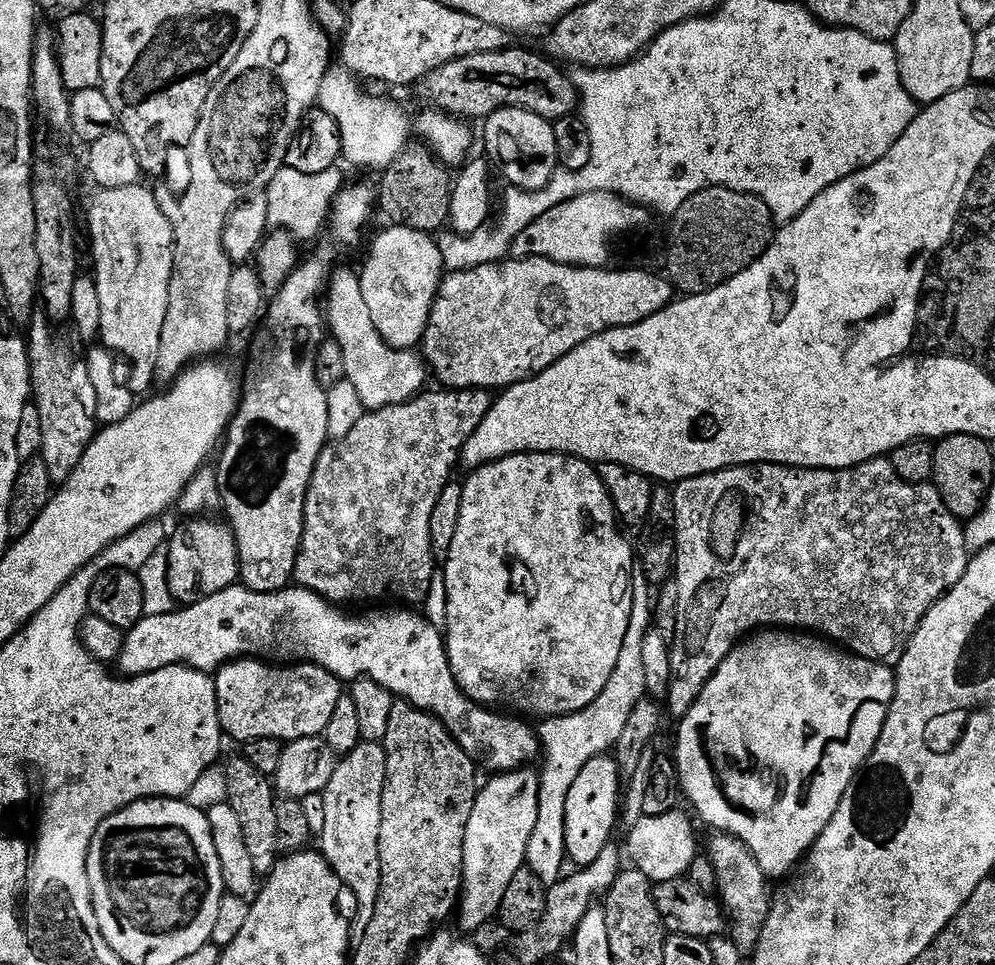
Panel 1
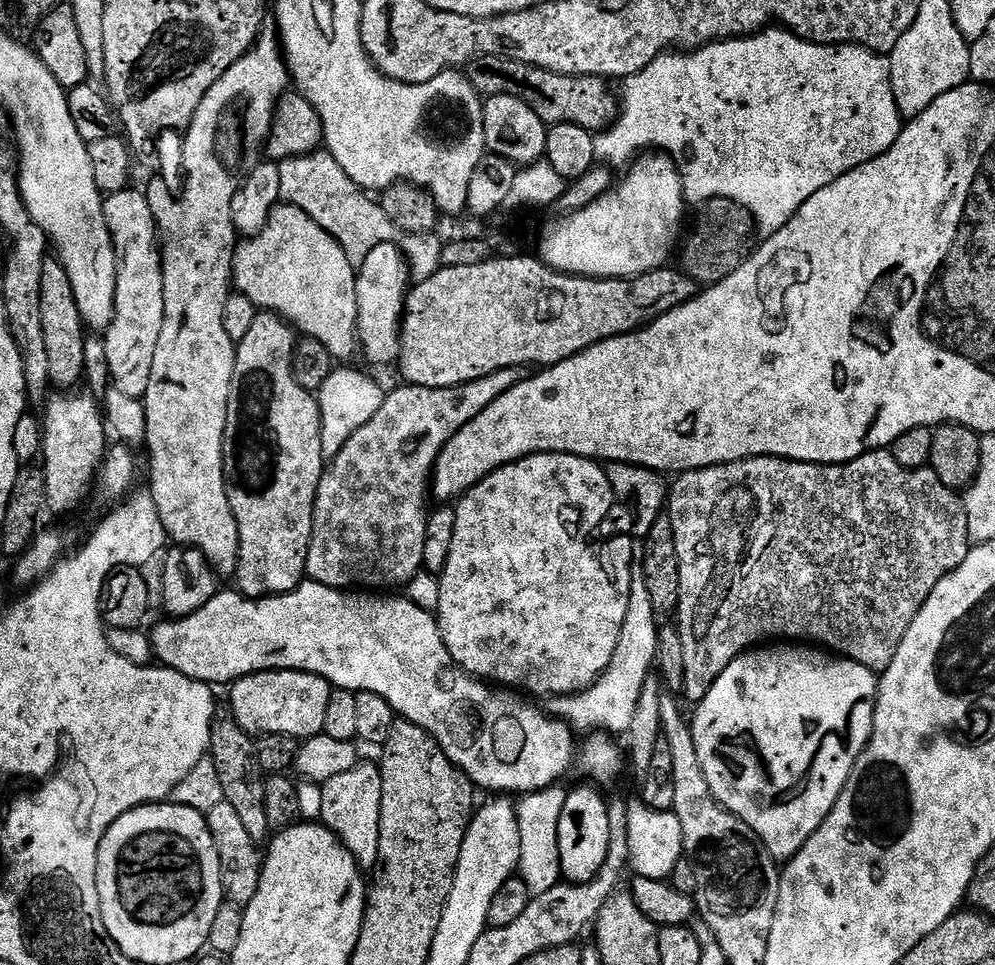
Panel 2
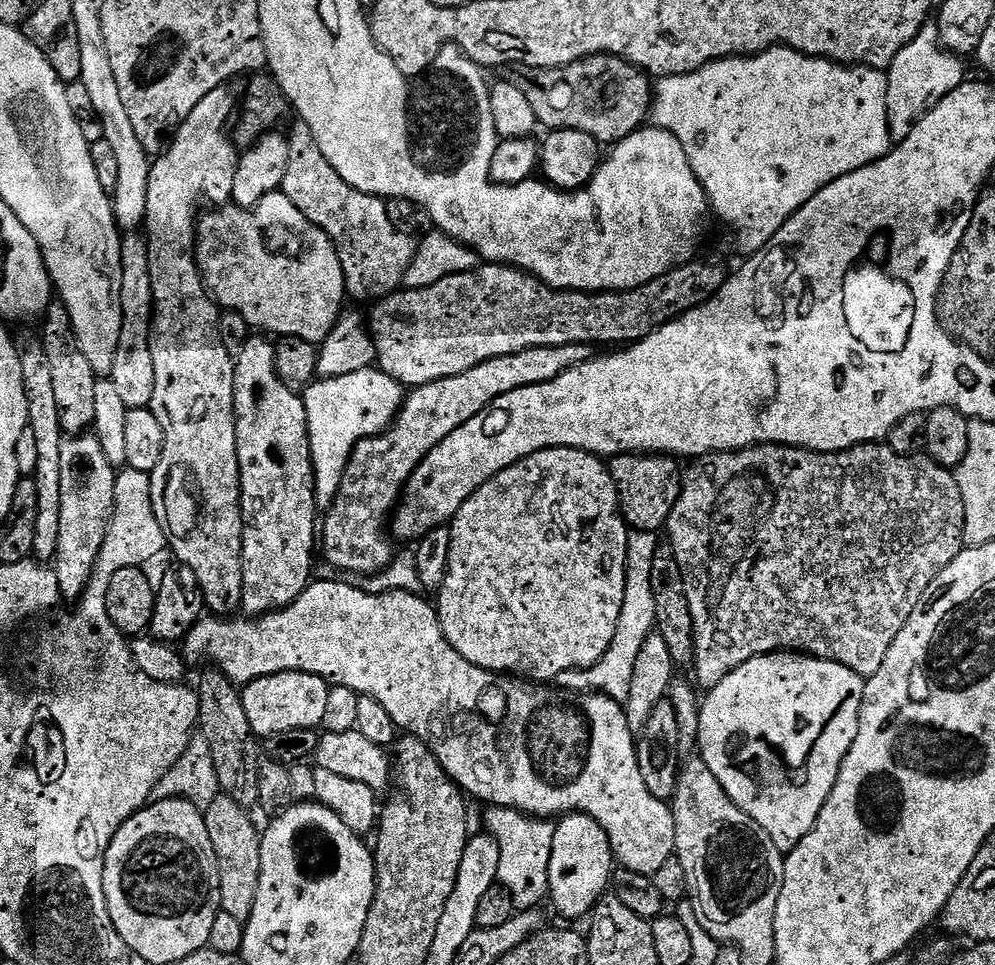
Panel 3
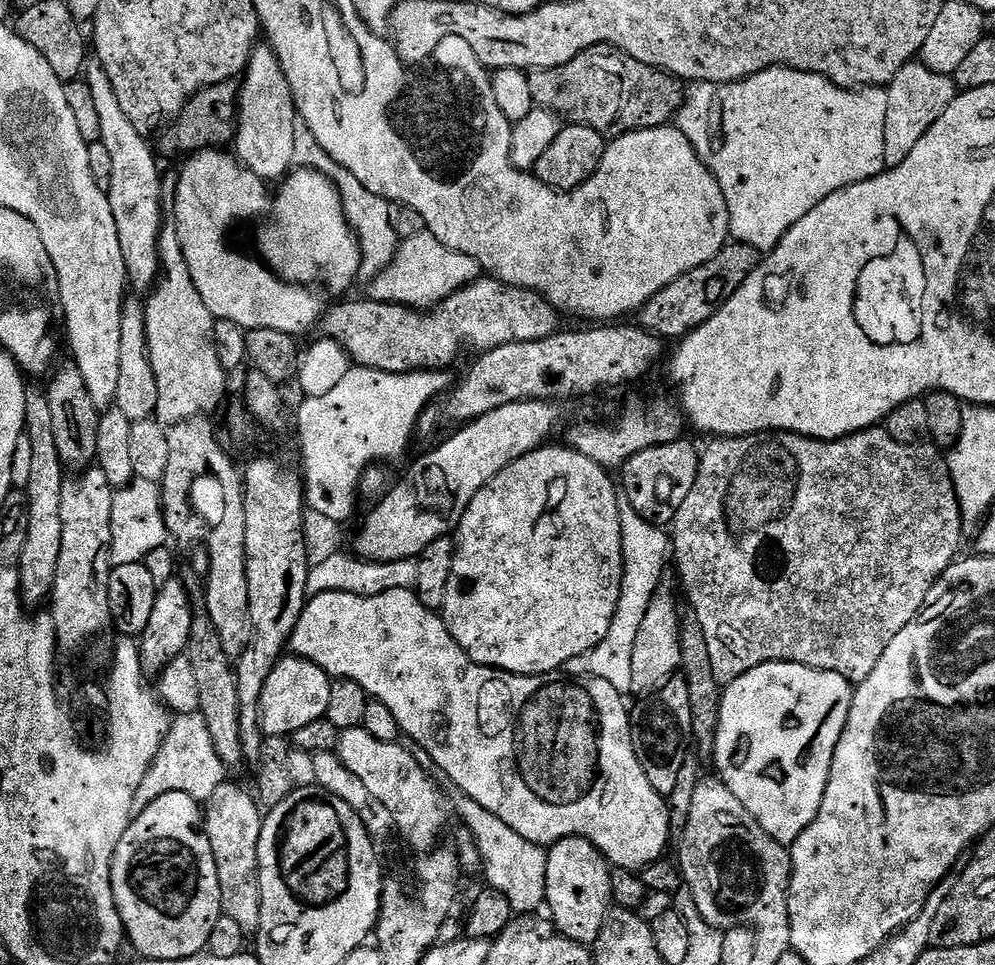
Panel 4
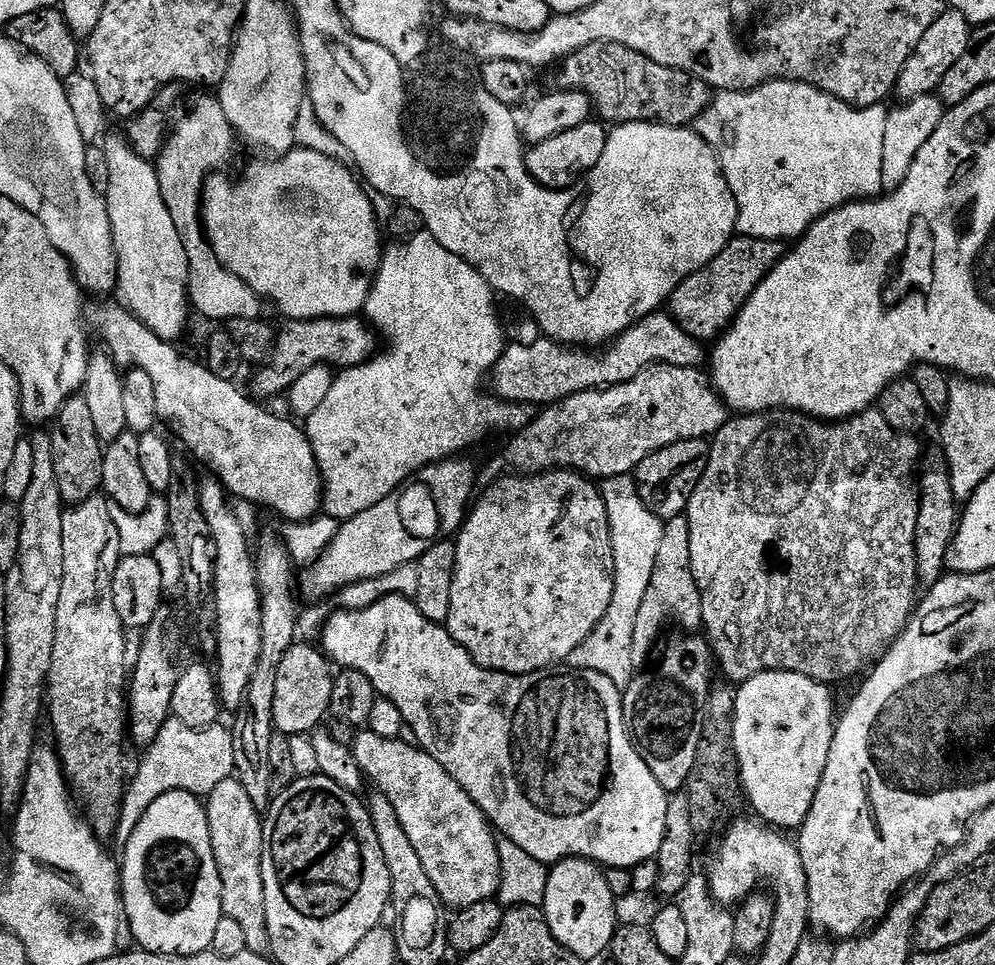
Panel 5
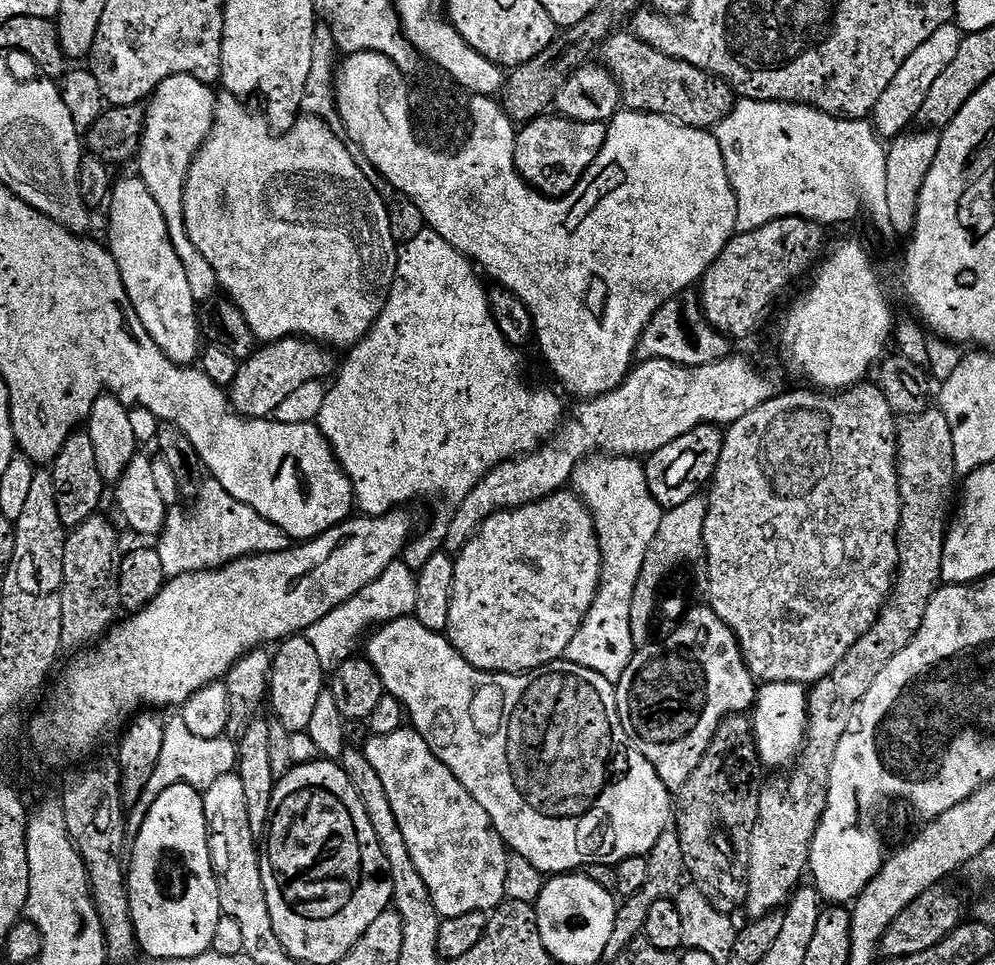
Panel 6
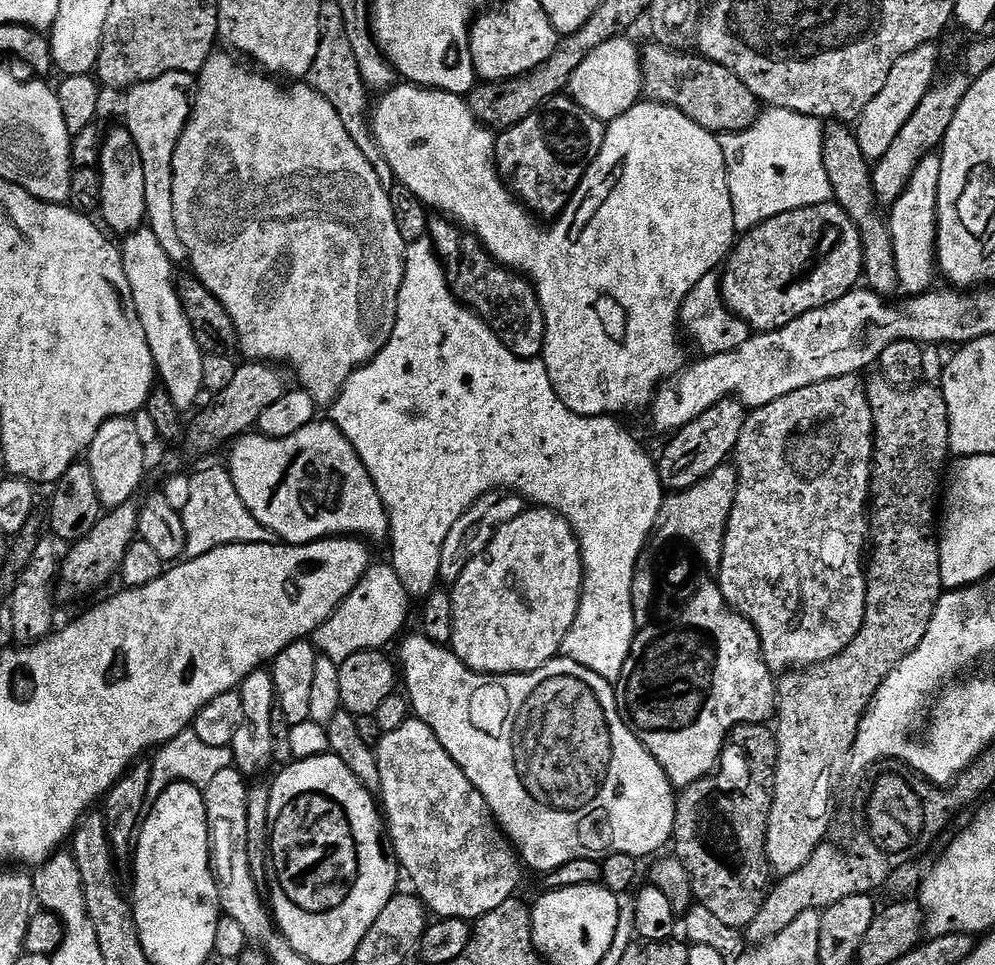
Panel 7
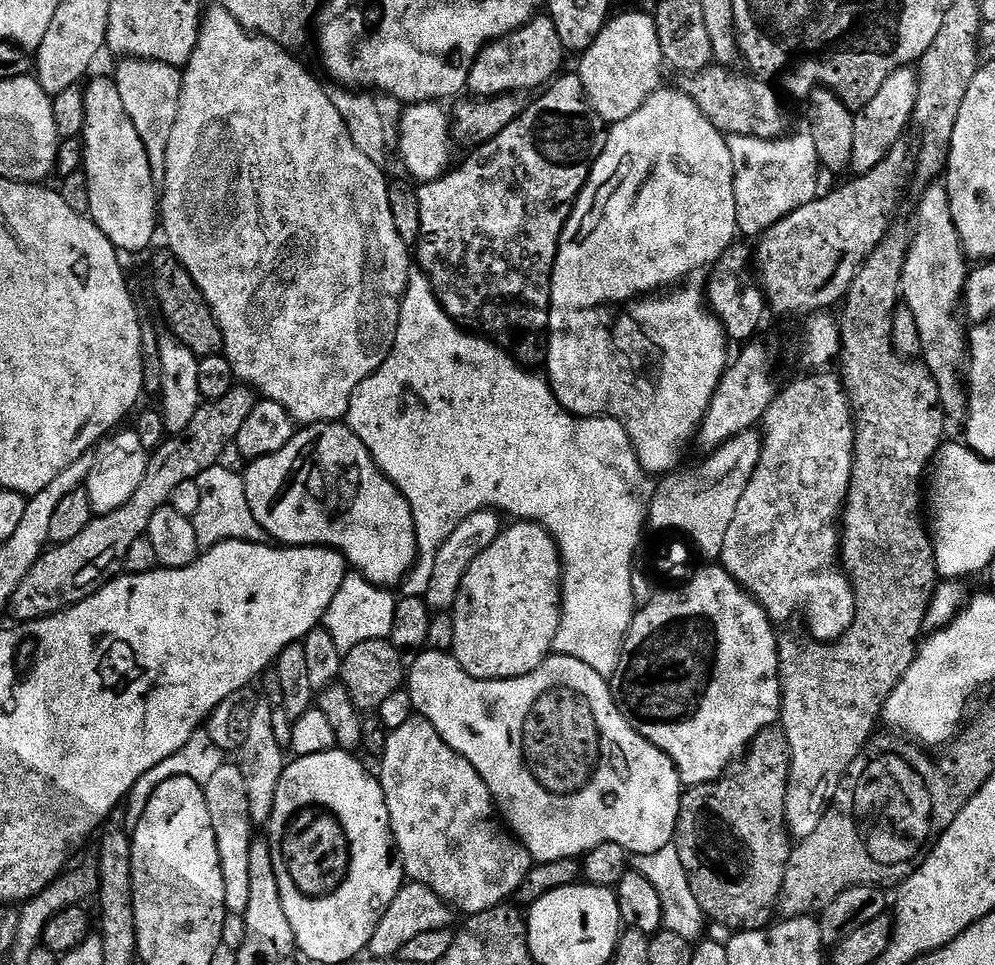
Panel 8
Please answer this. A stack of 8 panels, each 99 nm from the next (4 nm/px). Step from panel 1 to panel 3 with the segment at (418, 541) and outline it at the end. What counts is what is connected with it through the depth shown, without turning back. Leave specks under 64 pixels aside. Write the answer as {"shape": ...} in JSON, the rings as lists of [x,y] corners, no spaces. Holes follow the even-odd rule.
{"shape":[[[571,344],[570,346],[542,346],[522,350],[518,354],[506,354],[502,358],[490,358],[490,362],[482,362],[482,366],[474,366],[474,370],[466,370],[466,374],[454,374],[454,378],[442,378],[438,382],[430,382],[413,387],[404,397],[404,405],[400,407],[400,413],[389,424],[386,431],[379,436],[371,436],[354,446],[354,450],[348,459],[346,470],[342,474],[342,486],[338,486],[338,494],[334,498],[332,507],[327,509],[322,520],[322,552],[324,548],[324,560],[332,568],[338,568],[344,572],[352,572],[351,575],[376,574],[385,570],[392,564],[394,557],[393,537],[386,525],[390,517],[396,511],[408,480],[414,474],[414,470],[458,426],[470,422],[490,402],[502,398],[502,394],[510,394],[514,390],[522,390],[526,386],[538,386],[542,382],[550,382],[558,378],[566,370],[577,368],[594,356],[593,349],[587,344]]]}

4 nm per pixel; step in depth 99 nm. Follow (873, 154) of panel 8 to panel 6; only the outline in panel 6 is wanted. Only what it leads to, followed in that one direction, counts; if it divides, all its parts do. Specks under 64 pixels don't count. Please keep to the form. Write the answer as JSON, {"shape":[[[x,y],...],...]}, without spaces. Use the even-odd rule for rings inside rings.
{"shape":[[[955,23],[942,26],[942,30],[934,30],[906,62],[894,74],[890,86],[886,86],[882,98],[878,98],[878,106],[872,111],[870,120],[877,132],[884,138],[895,138],[904,135],[913,127],[914,121],[920,115],[922,102],[926,102],[926,94],[930,94],[930,86],[934,86],[934,81],[942,75],[942,70],[954,62],[954,57],[958,55],[958,46],[962,39],[962,33]]]}

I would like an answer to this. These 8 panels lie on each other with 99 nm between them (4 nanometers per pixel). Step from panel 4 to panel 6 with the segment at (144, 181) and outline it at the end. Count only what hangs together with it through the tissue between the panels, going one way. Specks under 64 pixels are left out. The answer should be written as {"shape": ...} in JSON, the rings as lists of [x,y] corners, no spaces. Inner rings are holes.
{"shape":[[[138,174],[124,176],[115,181],[112,186],[108,212],[108,240],[106,247],[112,253],[114,262],[118,266],[118,274],[122,274],[122,286],[126,286],[128,300],[134,306],[134,314],[142,318],[142,326],[158,342],[158,346],[175,364],[192,366],[197,363],[202,351],[202,333],[200,331],[200,317],[198,315],[198,301],[190,291],[190,282],[186,279],[186,269],[174,250],[174,242],[170,240],[170,230],[166,230],[166,218],[162,218],[162,210],[158,202],[146,190],[146,182]]]}

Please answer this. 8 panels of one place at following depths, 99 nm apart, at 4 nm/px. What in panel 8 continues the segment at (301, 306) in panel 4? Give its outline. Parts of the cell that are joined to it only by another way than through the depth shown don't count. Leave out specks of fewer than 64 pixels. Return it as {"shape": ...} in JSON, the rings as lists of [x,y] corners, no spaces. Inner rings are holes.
{"shape":[[[131,58],[121,59],[117,64],[120,65],[116,68],[114,79],[122,106],[126,106],[126,114],[130,114],[130,122],[134,122],[138,138],[142,138],[142,146],[146,146],[146,158],[150,158],[153,178],[163,181],[166,146],[170,142],[170,130],[174,130],[174,122],[178,118],[178,102],[182,94],[184,78],[181,69],[153,60]]]}

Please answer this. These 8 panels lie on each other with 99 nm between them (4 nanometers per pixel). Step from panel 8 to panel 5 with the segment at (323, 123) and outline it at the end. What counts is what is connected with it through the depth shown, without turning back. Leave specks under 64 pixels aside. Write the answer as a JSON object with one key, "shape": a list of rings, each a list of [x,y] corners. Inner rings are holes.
{"shape":[[[297,146],[285,156],[260,158],[257,164],[252,164],[245,170],[241,180],[231,180],[228,176],[220,176],[224,174],[213,174],[204,184],[202,223],[213,254],[220,259],[222,266],[226,266],[226,270],[242,278],[242,282],[246,282],[250,290],[258,293],[261,301],[268,303],[269,300],[285,316],[283,318],[285,321],[335,320],[338,316],[354,316],[363,313],[364,304],[368,301],[368,295],[372,289],[372,281],[376,279],[376,271],[380,268],[380,257],[384,255],[386,247],[385,241],[380,241],[382,223],[376,217],[372,196],[366,191],[365,185],[358,179],[357,173],[347,163],[344,165],[341,160],[335,156],[327,156],[316,150]]]}

